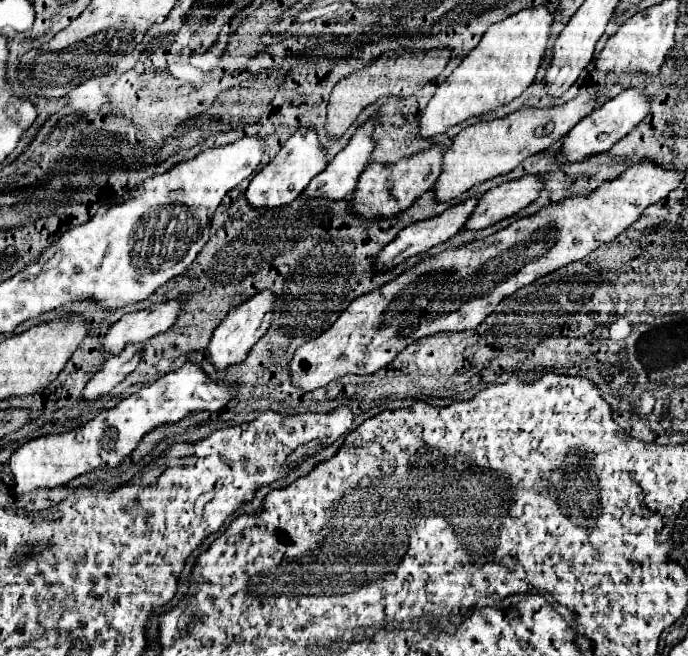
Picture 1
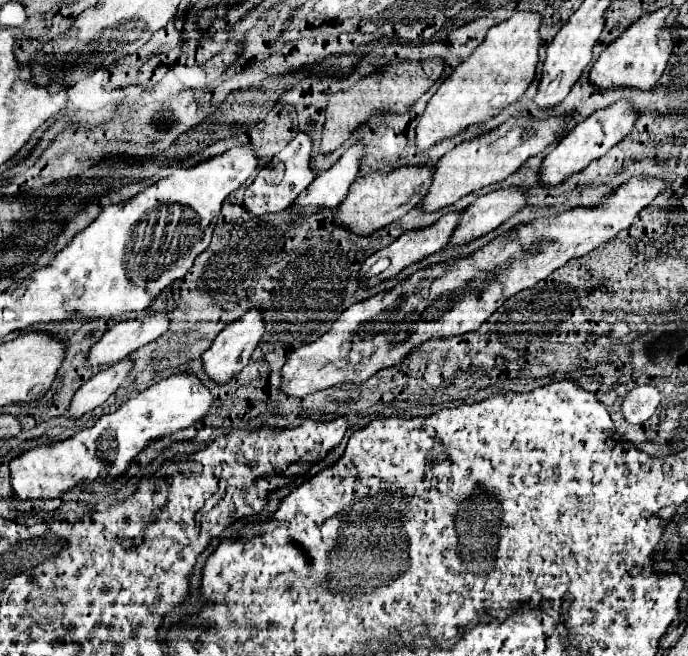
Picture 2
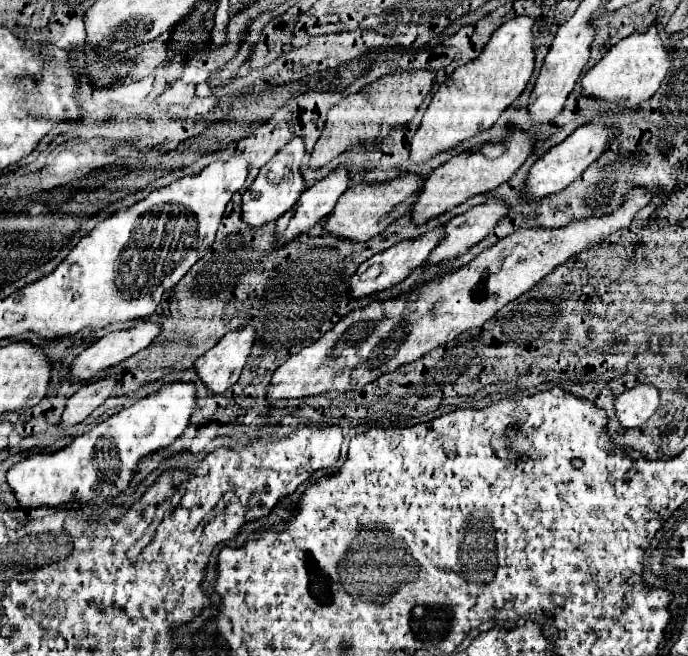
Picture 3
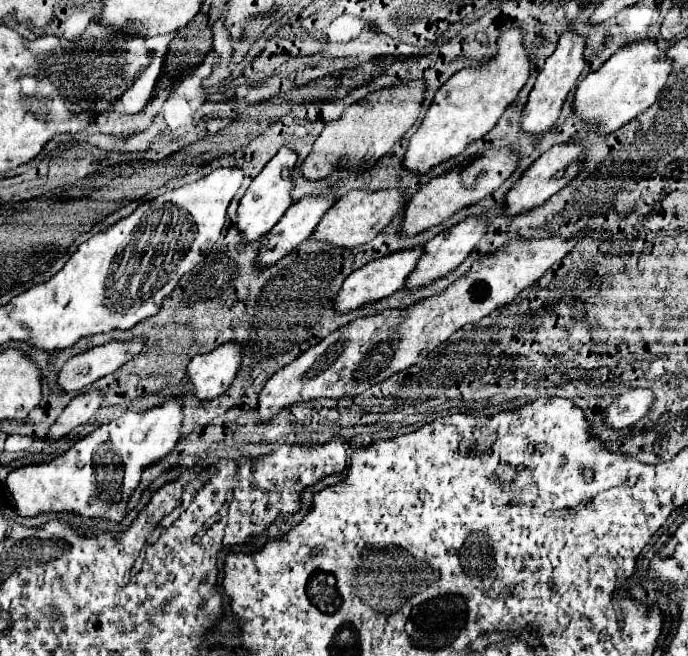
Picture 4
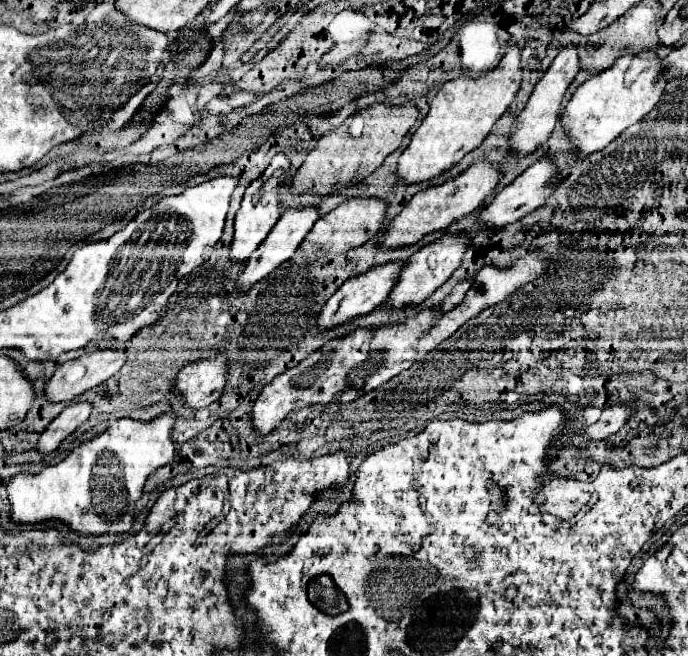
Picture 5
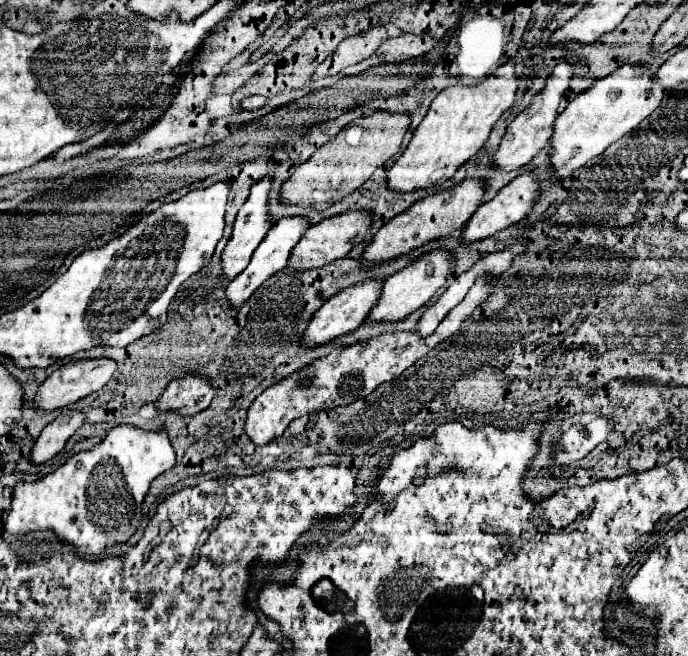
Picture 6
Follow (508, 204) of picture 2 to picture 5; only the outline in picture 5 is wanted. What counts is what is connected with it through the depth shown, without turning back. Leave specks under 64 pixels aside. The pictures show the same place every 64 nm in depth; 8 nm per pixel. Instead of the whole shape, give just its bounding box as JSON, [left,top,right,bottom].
[386,234,468,310]

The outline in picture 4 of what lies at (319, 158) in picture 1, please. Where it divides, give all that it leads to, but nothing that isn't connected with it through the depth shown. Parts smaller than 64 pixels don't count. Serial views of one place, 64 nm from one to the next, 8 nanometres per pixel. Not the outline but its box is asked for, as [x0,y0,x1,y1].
[238,148,296,244]

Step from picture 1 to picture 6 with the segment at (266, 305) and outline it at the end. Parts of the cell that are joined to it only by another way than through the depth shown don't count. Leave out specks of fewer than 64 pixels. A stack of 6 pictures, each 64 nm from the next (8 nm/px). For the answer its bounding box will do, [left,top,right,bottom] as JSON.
[154,374,216,416]

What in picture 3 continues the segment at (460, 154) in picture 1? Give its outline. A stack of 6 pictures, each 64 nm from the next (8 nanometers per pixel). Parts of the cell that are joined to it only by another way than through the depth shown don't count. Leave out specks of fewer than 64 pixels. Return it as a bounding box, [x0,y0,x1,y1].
[410,130,534,224]

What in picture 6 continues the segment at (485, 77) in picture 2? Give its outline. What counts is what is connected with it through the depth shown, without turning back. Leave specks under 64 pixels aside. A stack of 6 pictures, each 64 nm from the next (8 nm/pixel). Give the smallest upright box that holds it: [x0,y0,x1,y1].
[386,60,518,192]

